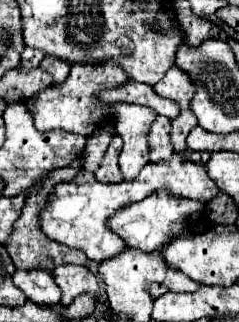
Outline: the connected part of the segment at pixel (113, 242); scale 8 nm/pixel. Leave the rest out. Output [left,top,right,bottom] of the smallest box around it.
[41,153,219,263]

